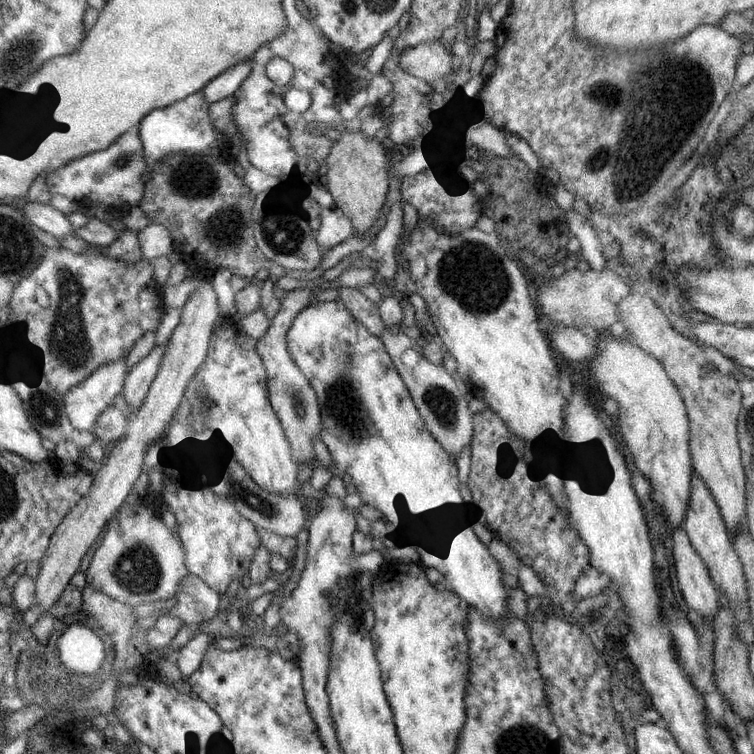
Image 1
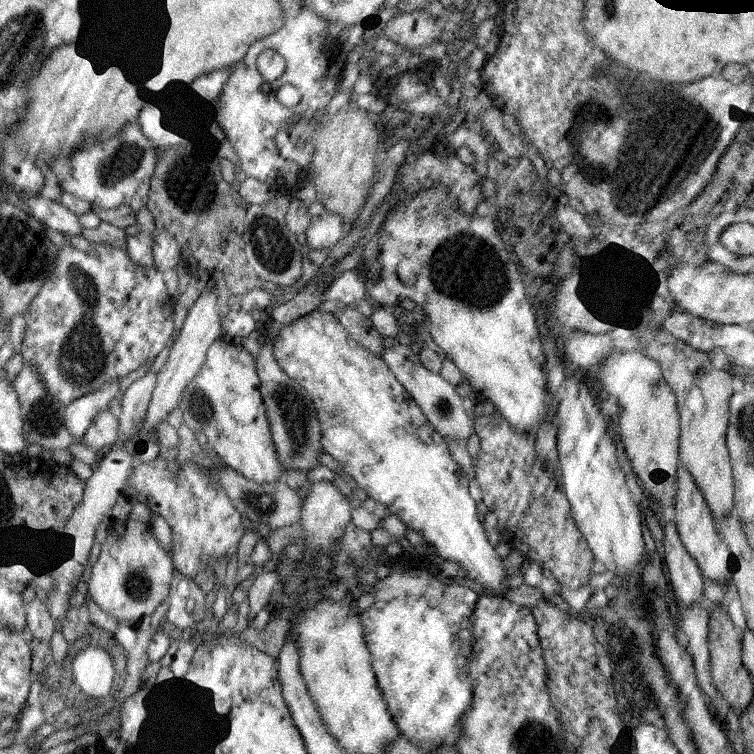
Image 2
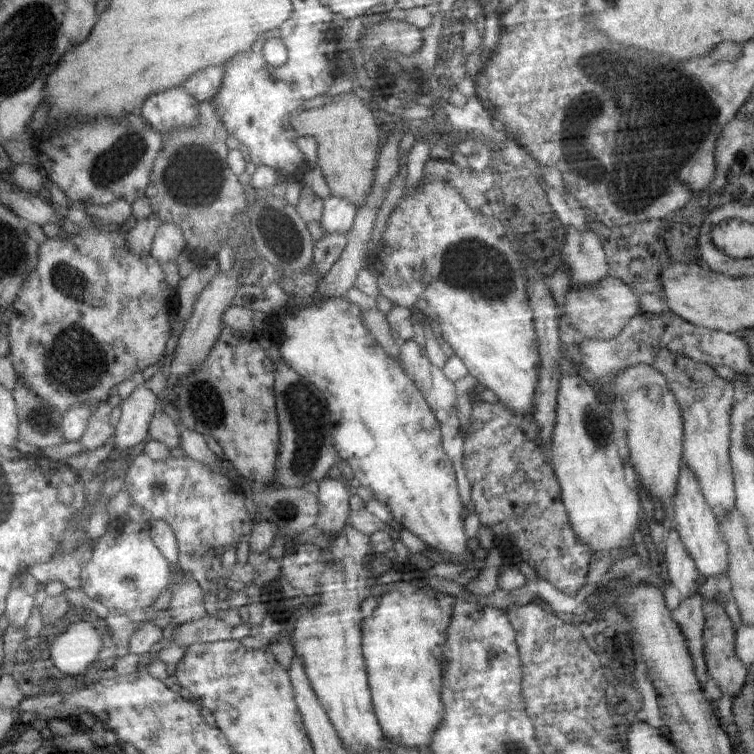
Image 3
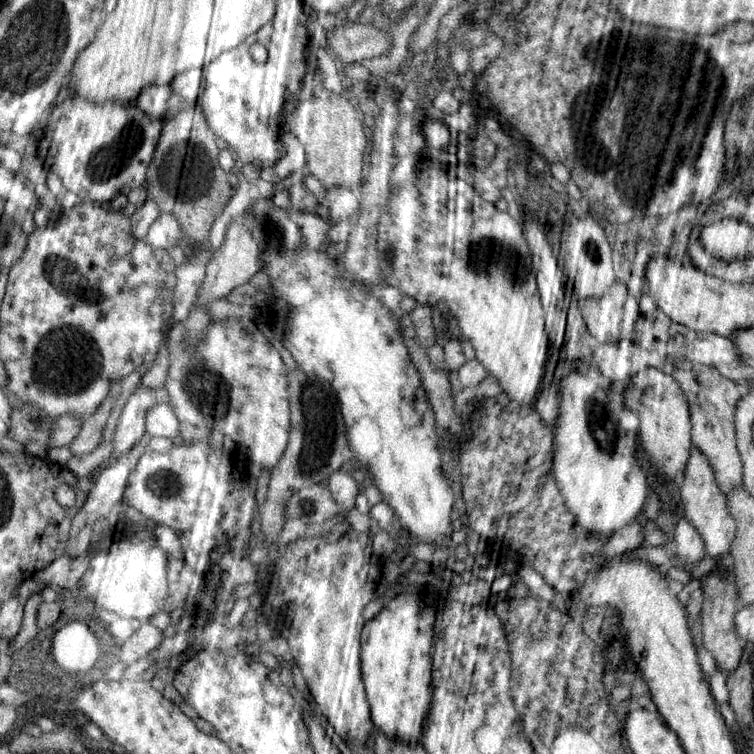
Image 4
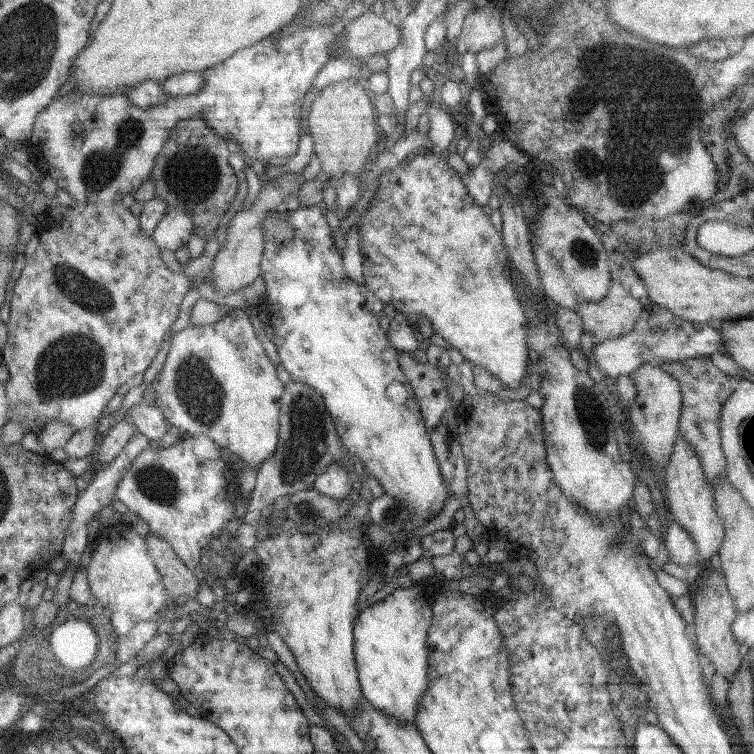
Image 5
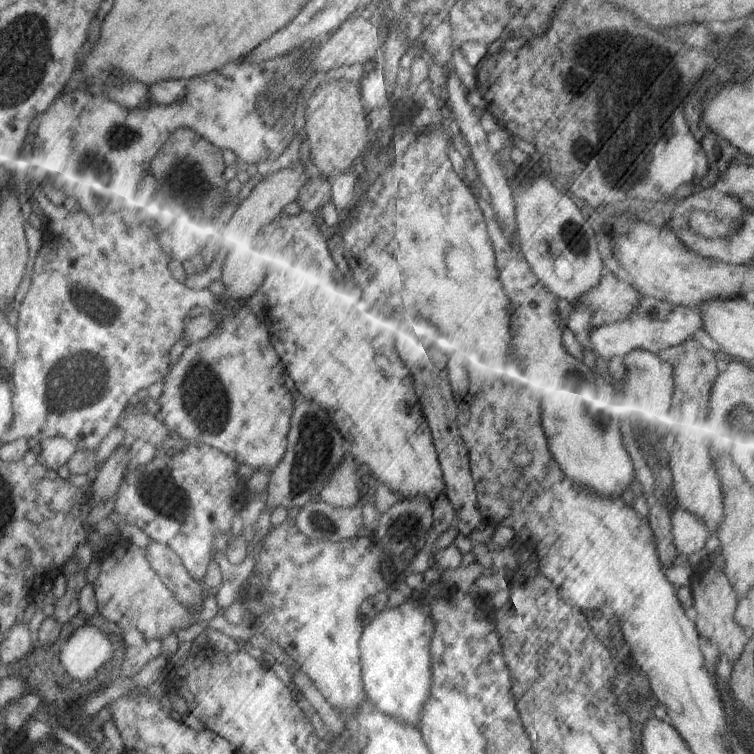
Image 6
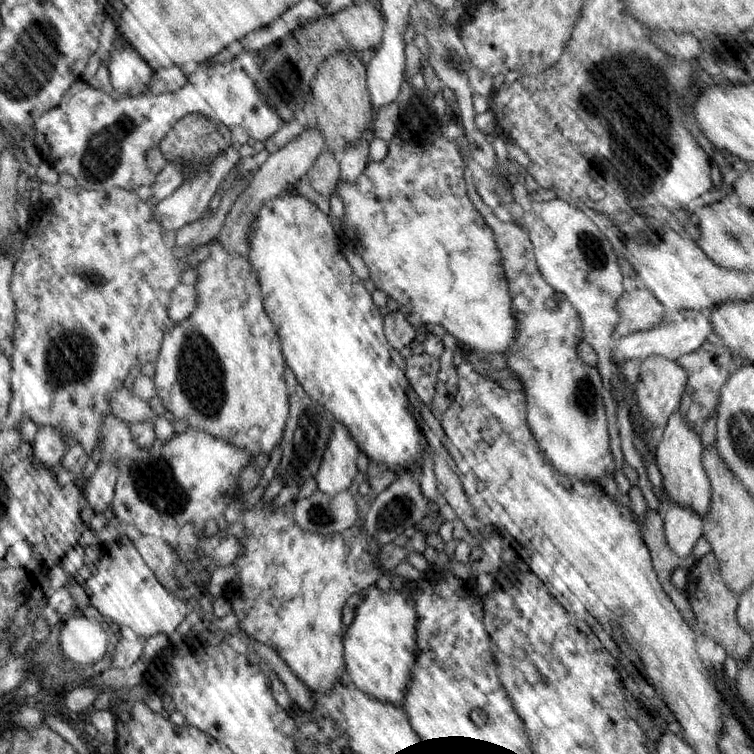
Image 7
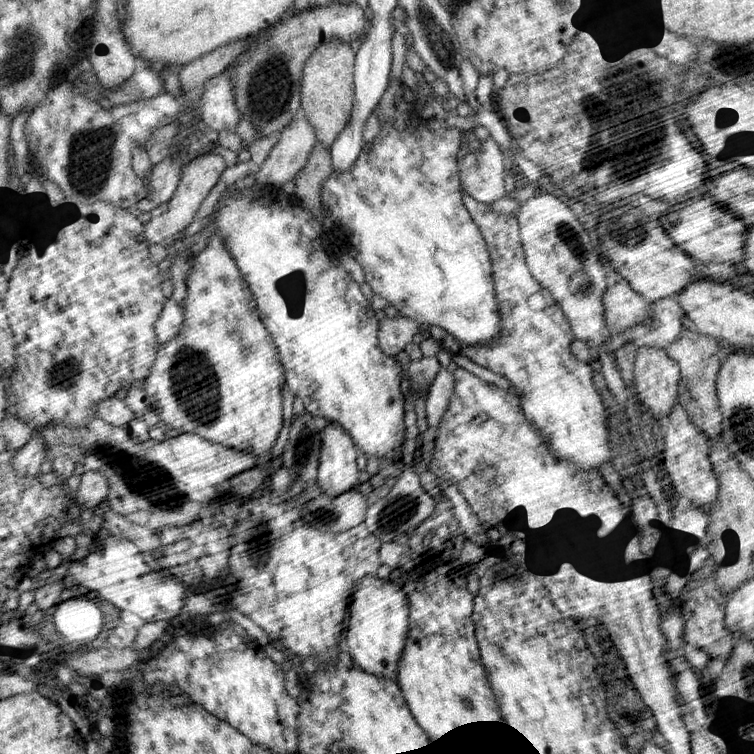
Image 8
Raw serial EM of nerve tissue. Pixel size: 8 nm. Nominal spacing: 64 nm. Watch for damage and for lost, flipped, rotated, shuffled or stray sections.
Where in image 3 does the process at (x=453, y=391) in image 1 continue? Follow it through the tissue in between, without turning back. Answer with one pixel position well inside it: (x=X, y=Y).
(x=438, y=392)

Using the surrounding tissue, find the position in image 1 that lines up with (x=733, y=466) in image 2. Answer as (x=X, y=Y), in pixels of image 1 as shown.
(x=743, y=460)

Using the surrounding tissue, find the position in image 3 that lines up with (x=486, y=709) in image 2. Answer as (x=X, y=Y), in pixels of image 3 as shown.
(x=465, y=726)

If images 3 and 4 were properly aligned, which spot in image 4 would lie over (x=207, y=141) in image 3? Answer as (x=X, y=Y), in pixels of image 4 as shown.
(x=198, y=139)

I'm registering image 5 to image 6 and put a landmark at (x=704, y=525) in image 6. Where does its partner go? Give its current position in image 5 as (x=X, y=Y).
(x=700, y=533)

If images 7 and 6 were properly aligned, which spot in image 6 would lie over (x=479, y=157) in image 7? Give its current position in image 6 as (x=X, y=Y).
(x=467, y=136)

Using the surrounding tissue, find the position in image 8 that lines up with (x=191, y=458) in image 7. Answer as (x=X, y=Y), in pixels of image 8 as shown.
(x=188, y=463)

